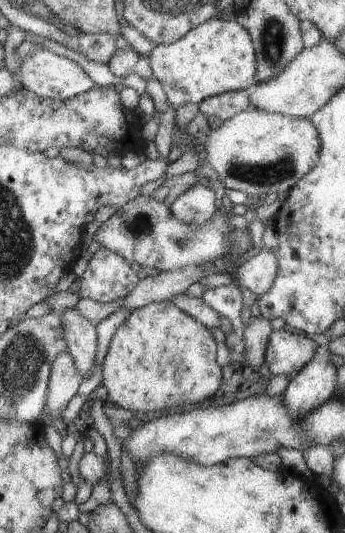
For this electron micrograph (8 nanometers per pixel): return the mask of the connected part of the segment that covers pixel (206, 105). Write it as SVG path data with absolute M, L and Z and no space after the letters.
M235 90L225 92L213 97L208 97L198 103L199 111L207 117L219 117L219 119L229 119L237 115L240 111L245 111L249 107L250 91Z

